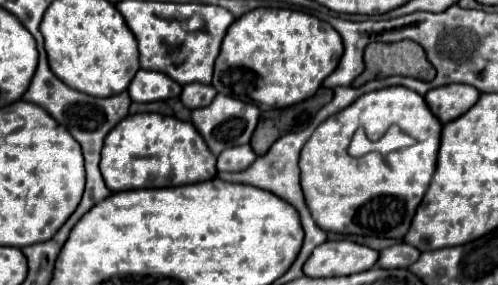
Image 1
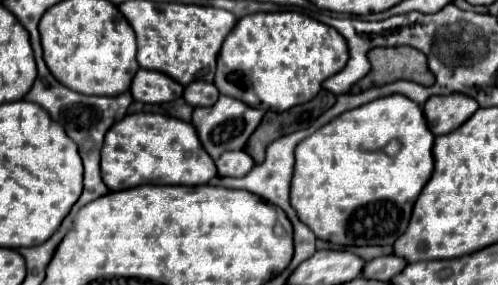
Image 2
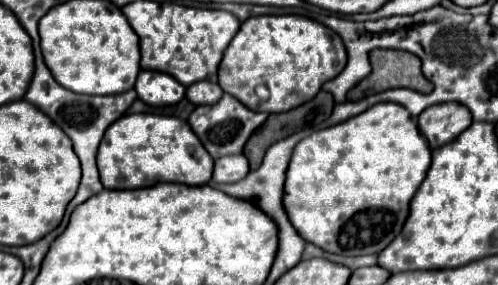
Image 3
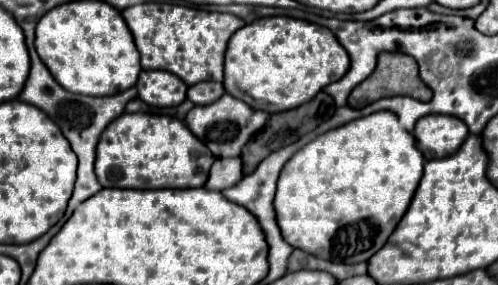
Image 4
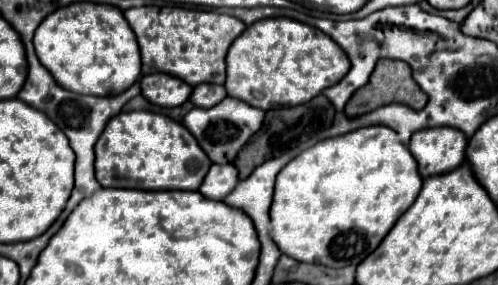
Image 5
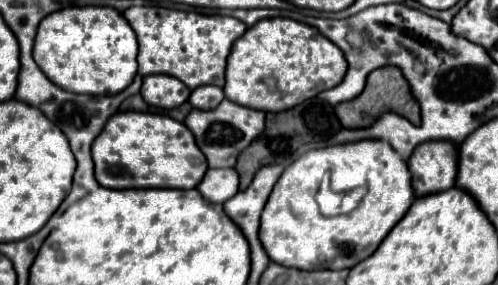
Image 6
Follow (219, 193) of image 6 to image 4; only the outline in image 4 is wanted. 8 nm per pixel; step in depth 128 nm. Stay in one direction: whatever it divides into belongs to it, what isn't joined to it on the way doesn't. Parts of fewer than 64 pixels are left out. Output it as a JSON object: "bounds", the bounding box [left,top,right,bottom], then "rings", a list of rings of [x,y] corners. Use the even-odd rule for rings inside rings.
{"bounds":[204,158,242,192],"rings":[[[236,158],[236,160],[216,160],[210,168],[210,176],[208,176],[208,182],[204,184],[204,188],[222,192],[222,190],[234,186],[240,178],[242,178],[240,158]]]}

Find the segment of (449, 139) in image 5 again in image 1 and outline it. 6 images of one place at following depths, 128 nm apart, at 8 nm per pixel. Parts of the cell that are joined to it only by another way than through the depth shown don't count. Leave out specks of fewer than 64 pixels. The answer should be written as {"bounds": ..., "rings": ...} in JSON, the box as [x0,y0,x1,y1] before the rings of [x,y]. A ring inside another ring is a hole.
{"bounds":[424,84,480,124],"rings":[[[450,84],[430,90],[424,98],[428,108],[440,118],[440,122],[448,124],[470,110],[476,104],[478,96],[480,92],[476,92],[476,88],[470,88],[466,84]]]}

